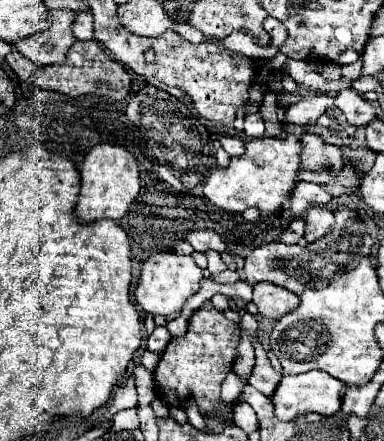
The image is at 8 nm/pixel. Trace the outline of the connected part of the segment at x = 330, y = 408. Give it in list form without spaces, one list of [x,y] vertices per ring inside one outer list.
[[[309,370],[299,376],[283,376],[275,394],[271,396],[271,402],[275,406],[275,416],[279,420],[293,420],[301,414],[317,412],[323,416],[333,416],[341,408],[341,398],[343,398],[343,388],[345,384],[339,382],[337,378],[319,372],[319,370]]]

